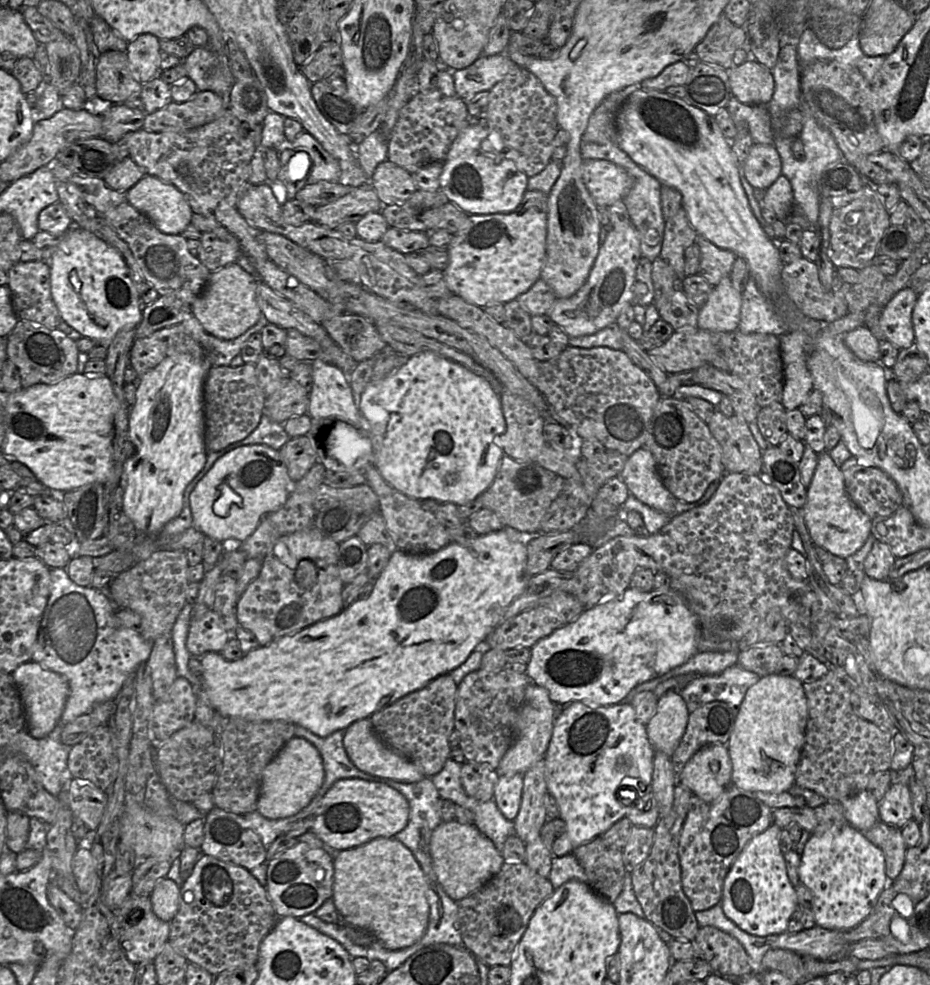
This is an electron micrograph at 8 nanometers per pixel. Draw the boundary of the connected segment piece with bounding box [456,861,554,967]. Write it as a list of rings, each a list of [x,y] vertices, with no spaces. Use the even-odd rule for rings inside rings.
[[[504,861],[499,872],[487,884],[456,901],[458,930],[465,948],[489,967],[509,966],[532,915],[553,892],[548,878],[539,876],[525,862]]]

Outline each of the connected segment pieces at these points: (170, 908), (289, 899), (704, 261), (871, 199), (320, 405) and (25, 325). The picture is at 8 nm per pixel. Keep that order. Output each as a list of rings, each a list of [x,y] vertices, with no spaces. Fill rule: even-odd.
[[[166,877],[157,881],[149,897],[152,910],[159,919],[173,920],[179,909],[180,890],[176,882]]]
[[[298,842],[295,846],[285,850],[267,863],[266,892],[278,917],[291,916],[300,918],[314,913],[325,900],[332,897],[334,879],[334,856],[322,848],[311,847],[306,842]],[[322,867],[325,871],[324,878],[320,881],[314,879],[314,870]]]
[[[697,235],[695,243],[700,250],[697,274],[704,277],[710,285],[715,287],[724,277],[730,276],[736,255],[731,251],[716,247],[699,235]]]
[[[863,186],[859,196],[845,206],[833,210],[829,231],[830,246],[828,257],[834,267],[848,267],[860,270],[872,263],[877,255],[877,248],[886,230],[891,225],[890,213],[885,209],[882,199],[877,191]]]
[[[319,359],[299,362],[310,362],[313,371],[307,414],[312,419],[332,419],[369,433],[369,423],[357,409],[343,372]]]
[[[18,319],[7,339],[7,356],[17,367],[21,388],[27,389],[37,384],[54,384],[76,373],[78,364],[78,348],[58,328],[48,328],[39,323]]]

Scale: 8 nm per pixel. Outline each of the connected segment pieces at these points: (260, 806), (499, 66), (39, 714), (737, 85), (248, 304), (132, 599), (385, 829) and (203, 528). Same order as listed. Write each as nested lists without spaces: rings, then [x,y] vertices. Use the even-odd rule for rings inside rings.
[[[294,736],[264,768],[256,810],[268,819],[292,816],[311,802],[323,781],[324,767],[319,751],[306,739]]]
[[[506,54],[481,55],[469,67],[453,70],[456,96],[468,100],[483,91],[490,93],[498,82],[520,69]]]
[[[32,660],[18,666],[11,674],[22,700],[26,719],[25,730],[33,738],[46,737],[55,728],[62,715],[69,694],[66,678],[59,673],[43,668]]]
[[[752,60],[725,71],[728,71],[731,96],[747,105],[769,104],[774,92],[774,78],[770,69]]]
[[[230,263],[210,273],[204,292],[192,303],[192,314],[197,318],[207,333],[219,339],[234,339],[254,326],[262,316],[256,298],[258,276],[249,274],[238,263]]]
[[[157,550],[115,575],[107,592],[117,609],[129,609],[140,615],[141,636],[154,642],[159,636],[172,632],[176,618],[186,604],[189,567],[186,551]]]
[[[342,778],[330,787],[323,797],[320,807],[312,815],[311,831],[333,849],[345,850],[365,844],[377,837],[393,837],[405,828],[408,818],[408,801],[397,790],[382,782],[373,782],[361,778]]]
[[[263,444],[238,447],[219,458],[191,492],[192,527],[222,543],[240,543],[256,530],[266,516],[286,503],[293,491],[293,483],[279,450]]]

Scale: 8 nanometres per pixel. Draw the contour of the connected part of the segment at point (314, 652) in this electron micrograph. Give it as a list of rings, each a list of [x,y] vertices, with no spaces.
[[[504,526],[499,531],[478,536],[468,545],[449,543],[440,550],[427,554],[395,551],[391,554],[386,567],[375,580],[373,592],[368,599],[364,601],[356,600],[338,615],[297,633],[282,637],[267,646],[246,652],[238,660],[228,661],[219,652],[207,652],[202,655],[200,678],[210,705],[224,718],[239,717],[249,721],[284,720],[302,726],[321,737],[328,736],[339,729],[346,729],[359,719],[369,718],[373,713],[393,704],[407,694],[423,688],[440,675],[447,674],[459,667],[473,651],[486,650],[485,640],[487,636],[503,622],[506,610],[523,593],[529,578],[531,578],[526,574],[527,543],[528,541],[511,540]]]

